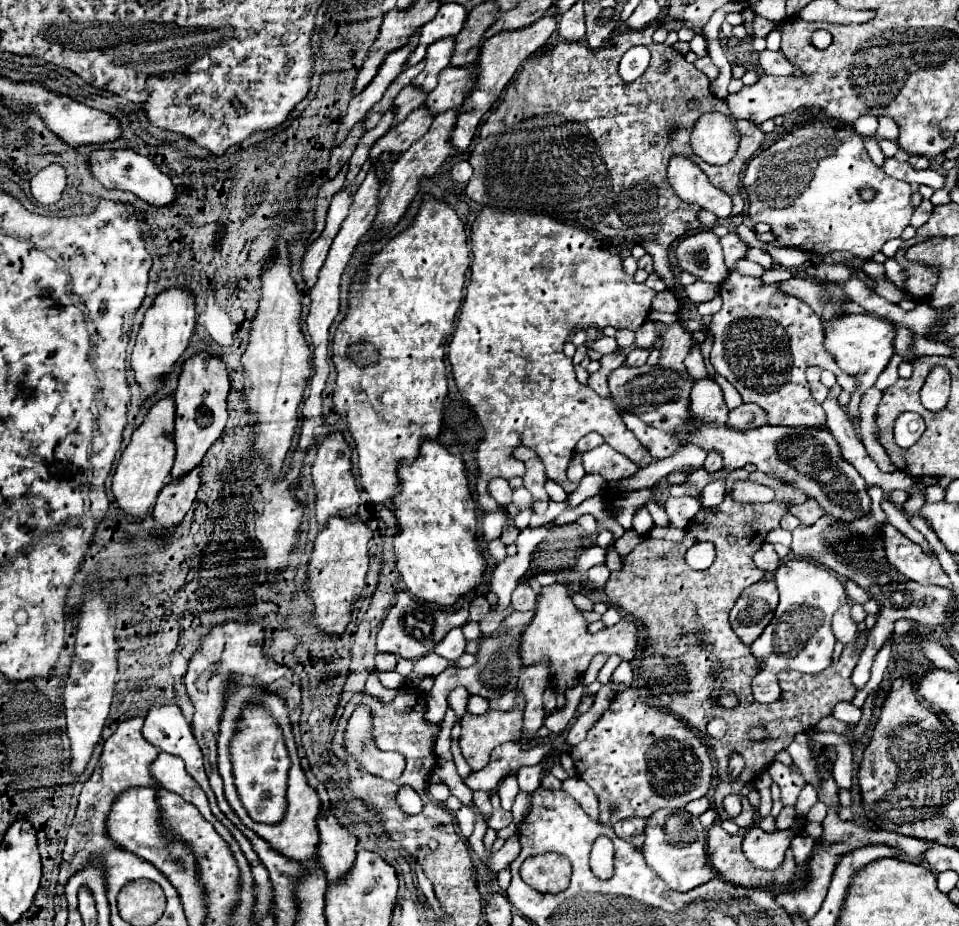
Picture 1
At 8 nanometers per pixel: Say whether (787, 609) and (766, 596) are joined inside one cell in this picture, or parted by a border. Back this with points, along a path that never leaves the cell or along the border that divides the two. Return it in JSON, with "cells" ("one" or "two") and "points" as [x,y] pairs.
{"cells":"two","points":[[750,646],[764,632],[768,623],[771,623],[771,620],[774,618],[775,610],[779,603],[779,593],[774,580]]}

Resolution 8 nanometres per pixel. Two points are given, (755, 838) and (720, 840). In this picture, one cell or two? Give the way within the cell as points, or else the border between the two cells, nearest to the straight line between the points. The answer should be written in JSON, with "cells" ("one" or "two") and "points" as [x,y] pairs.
{"cells":"two","points":[[751,828],[746,833],[744,841],[742,841],[742,853],[744,853],[746,859],[755,868],[775,871],[783,865],[785,853],[790,848]]}

